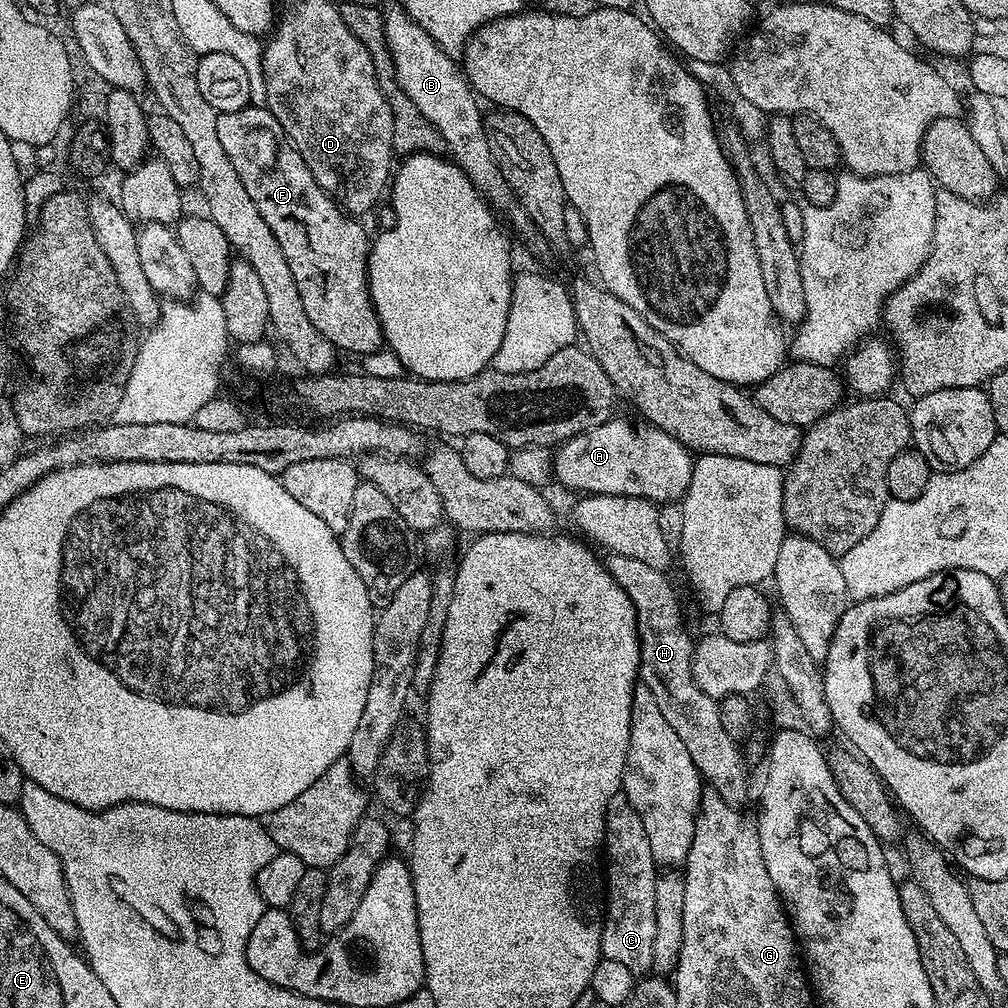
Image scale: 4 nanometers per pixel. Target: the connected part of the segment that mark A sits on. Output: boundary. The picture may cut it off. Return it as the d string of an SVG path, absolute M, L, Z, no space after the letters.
M609 418L604 424L563 441L552 458L553 477L580 492L576 494L637 496L660 506L667 500L679 501L692 477L693 453L662 429L643 427L636 432L630 421Z

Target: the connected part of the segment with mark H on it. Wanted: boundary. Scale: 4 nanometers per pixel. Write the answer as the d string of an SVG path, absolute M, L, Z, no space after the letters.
M615 554L609 555L606 567L611 576L618 582L618 586L624 588L624 592L630 598L630 602L636 611L636 635L640 642L640 675L639 679L654 694L658 701L666 722L682 738L686 751L690 758L694 758L694 766L700 772L701 777L718 793L727 804L744 806L748 800L748 768L740 757L740 750L736 746L737 741L726 734L722 727L722 716L719 703L710 698L710 694L704 694L698 688L698 682L694 682L692 673L692 650L694 647L693 637L688 637L684 629L684 616L680 613L680 604L676 601L676 592L672 589L670 581L664 577L665 573L654 566L646 566L646 562L638 562L636 558L626 558Z

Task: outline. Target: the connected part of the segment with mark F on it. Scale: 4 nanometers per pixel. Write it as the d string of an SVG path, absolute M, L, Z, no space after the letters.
M249 106L219 113L218 139L222 141L234 170L238 170L242 186L246 186L250 198L254 198L258 214L262 214L274 238L278 238L278 246L282 246L282 254L286 254L290 274L294 274L294 286L298 286L302 307L310 322L314 322L316 329L341 353L381 351L384 331L380 329L380 319L376 317L376 308L368 293L370 236L364 233L363 226L356 221L359 219L345 212L326 190L322 190L322 186L318 186L314 174L310 174L310 166L302 162L302 154L298 154L296 147L289 142L278 118L274 118L267 107Z

